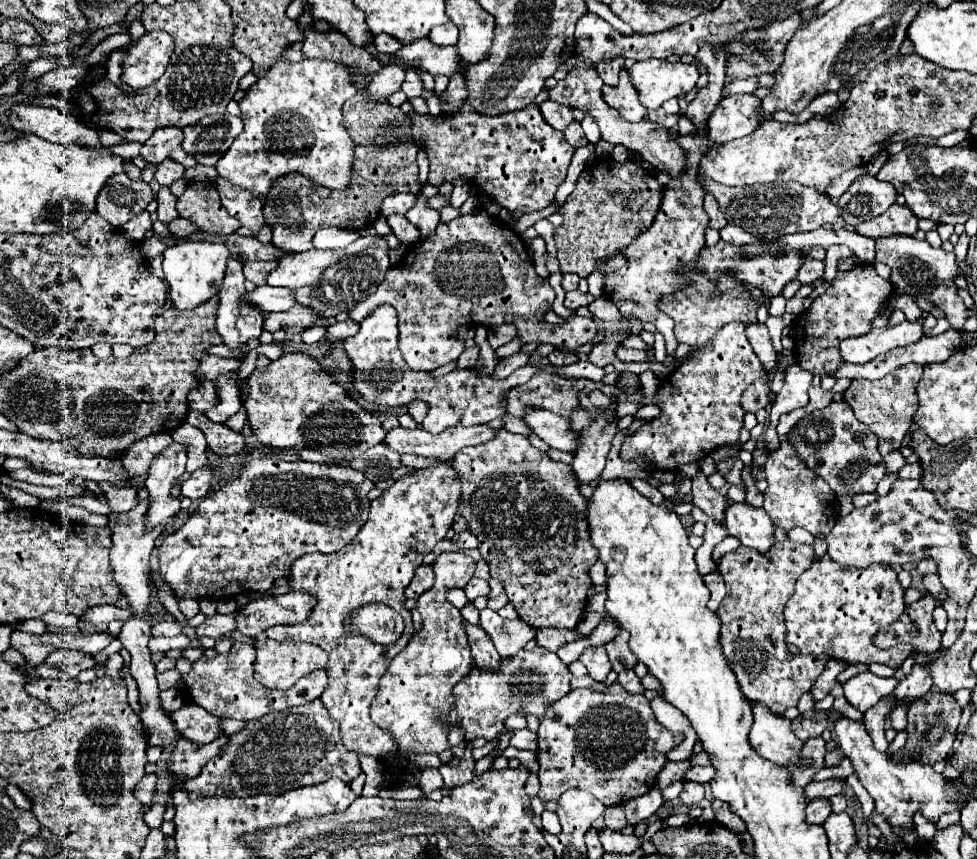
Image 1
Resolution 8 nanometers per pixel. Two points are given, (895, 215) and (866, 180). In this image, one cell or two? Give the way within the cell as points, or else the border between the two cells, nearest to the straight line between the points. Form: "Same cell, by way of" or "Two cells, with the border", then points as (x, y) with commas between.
Two cells, with the border (855, 227), (861, 221), (883, 214), (892, 204), (896, 203)

